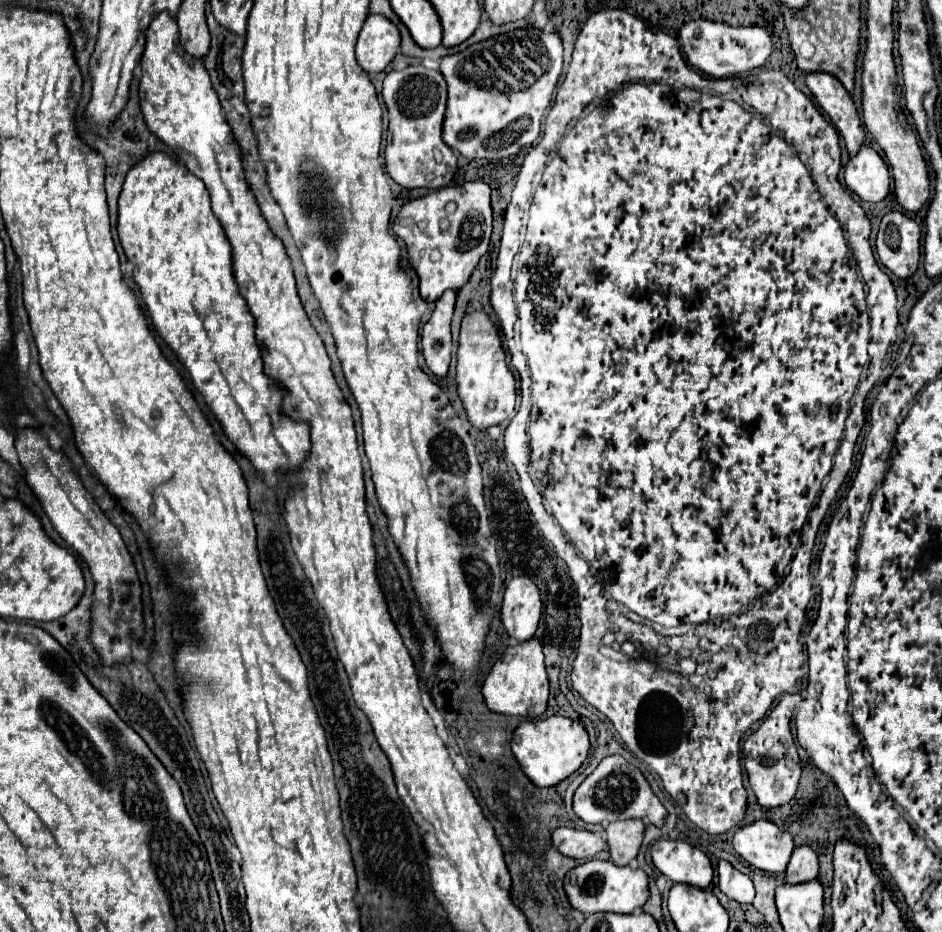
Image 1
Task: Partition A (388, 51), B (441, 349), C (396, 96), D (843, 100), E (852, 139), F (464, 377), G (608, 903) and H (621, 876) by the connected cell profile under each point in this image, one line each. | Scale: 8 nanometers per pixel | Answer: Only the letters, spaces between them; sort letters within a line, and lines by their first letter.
A
B
C
D E
F
G H

